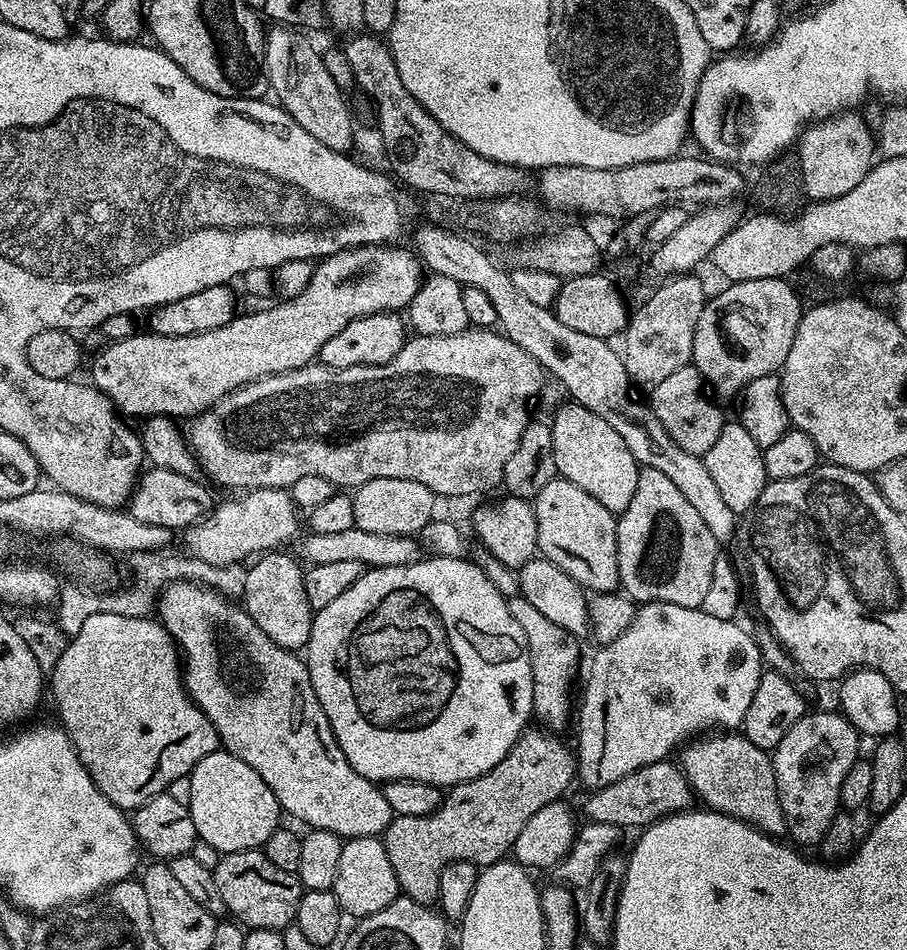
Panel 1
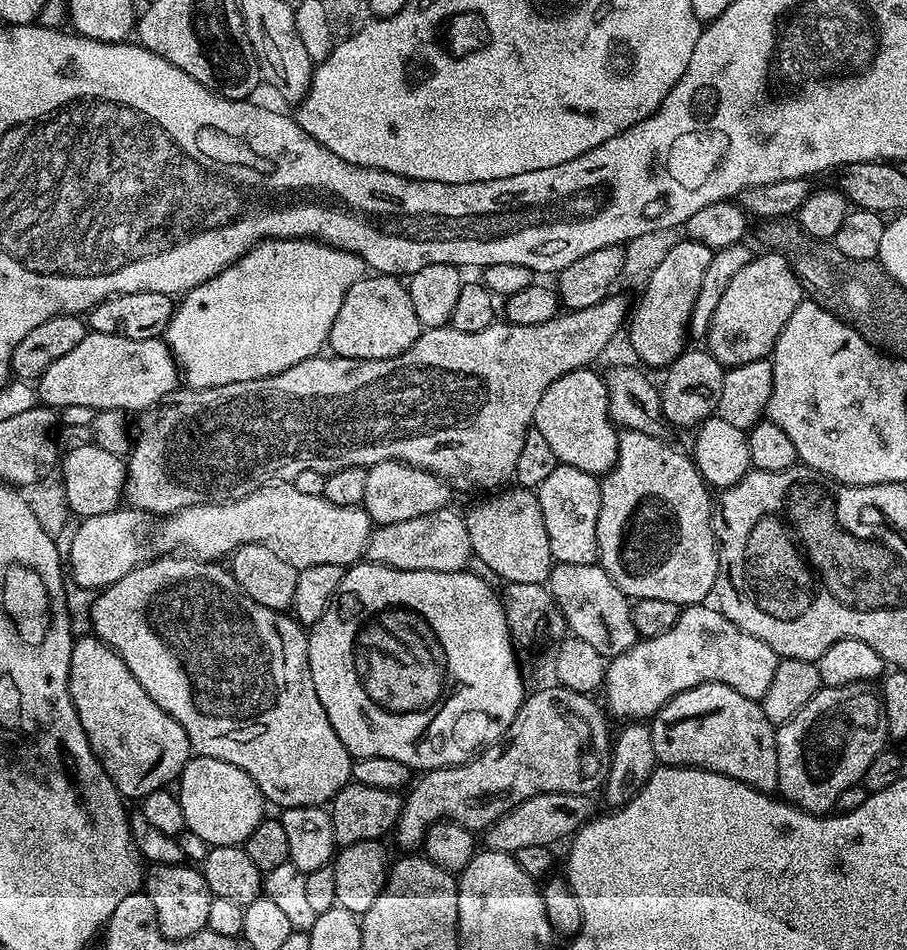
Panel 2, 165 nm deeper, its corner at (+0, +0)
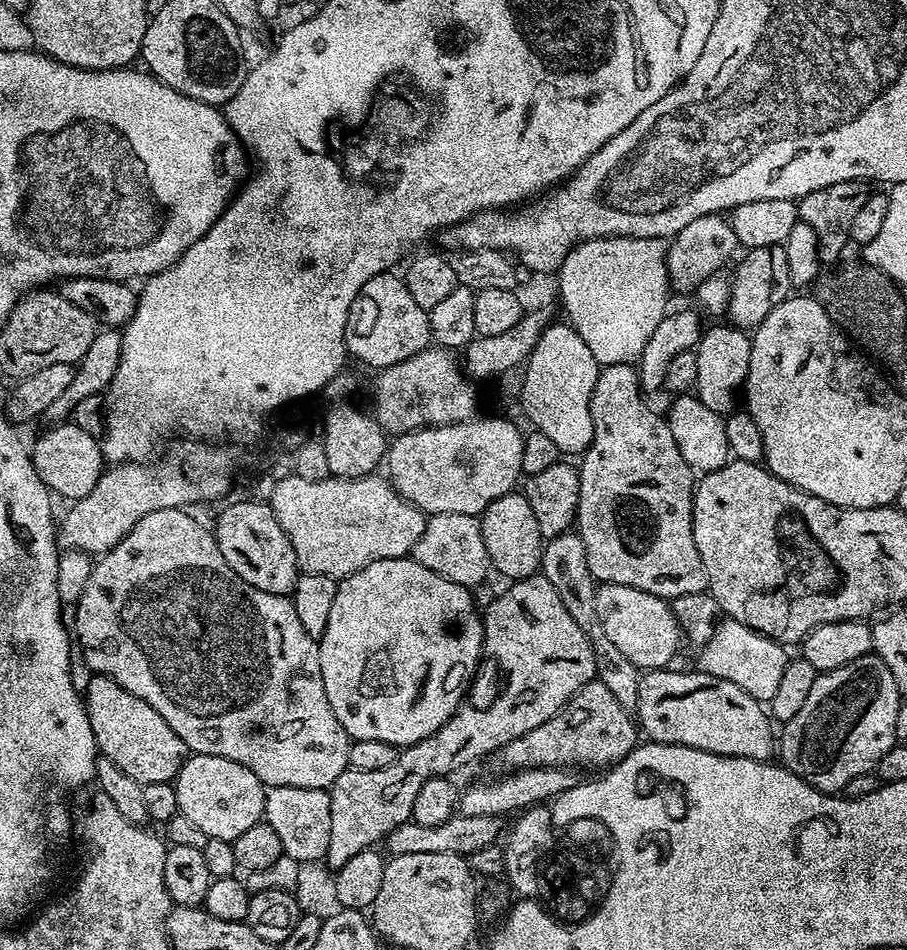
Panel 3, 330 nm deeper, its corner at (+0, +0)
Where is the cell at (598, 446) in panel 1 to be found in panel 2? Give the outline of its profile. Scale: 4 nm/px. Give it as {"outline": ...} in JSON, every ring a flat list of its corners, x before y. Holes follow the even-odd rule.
{"outline":[[591,367,579,368,550,382,550,386,542,394,542,402,538,402,534,427,546,437,546,443,554,449,559,463,578,466,578,470,586,470,592,476,600,478,616,465,620,432,608,414,608,386,605,377,592,371,596,370]]}

